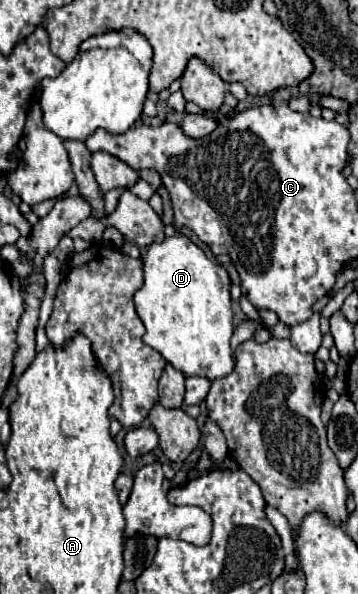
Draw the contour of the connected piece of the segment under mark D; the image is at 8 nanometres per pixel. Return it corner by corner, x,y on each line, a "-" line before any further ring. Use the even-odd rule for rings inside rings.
185,235
151,243
143,263
145,283
135,293
137,315
147,327
143,343
157,349
183,375
199,375
209,381
229,375
235,361
229,347
233,309
227,271

